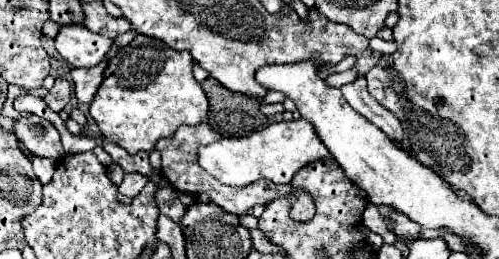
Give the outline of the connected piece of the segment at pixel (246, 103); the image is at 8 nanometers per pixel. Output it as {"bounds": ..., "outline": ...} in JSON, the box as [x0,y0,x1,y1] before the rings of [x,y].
{"bounds":[203,78,267,136],"outline":[[[207,78],[203,90],[209,98],[207,122],[221,136],[249,136],[267,126],[267,116],[261,114],[257,98],[235,94],[215,78]]]}

